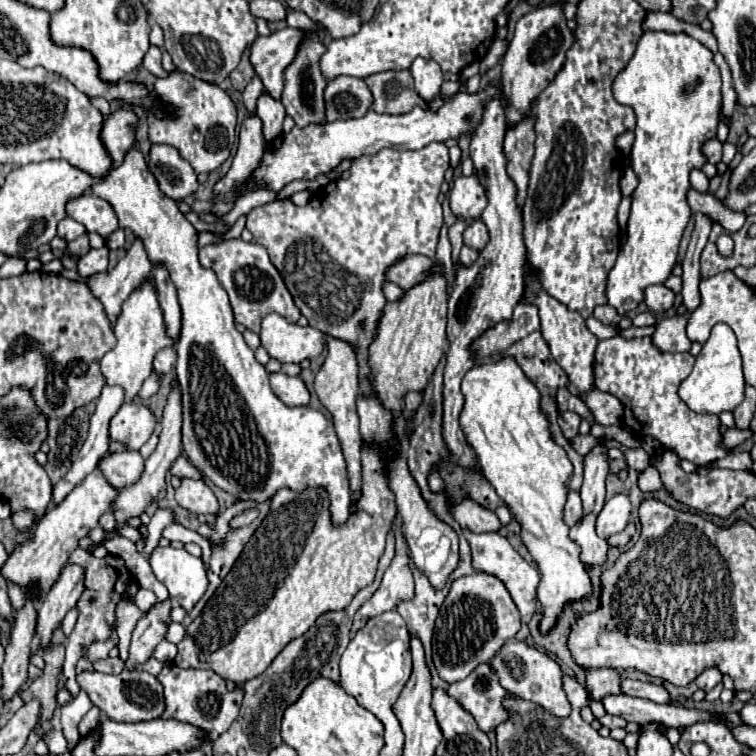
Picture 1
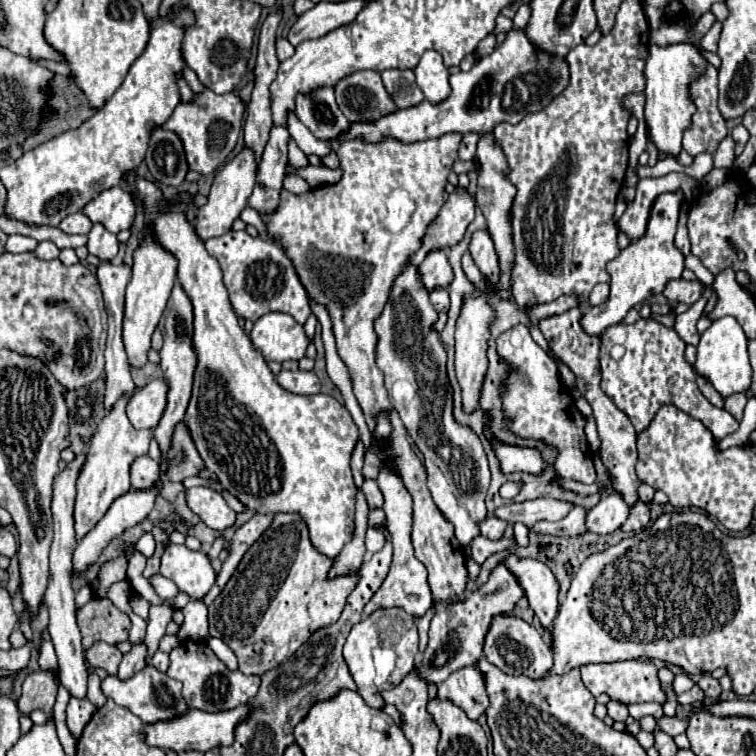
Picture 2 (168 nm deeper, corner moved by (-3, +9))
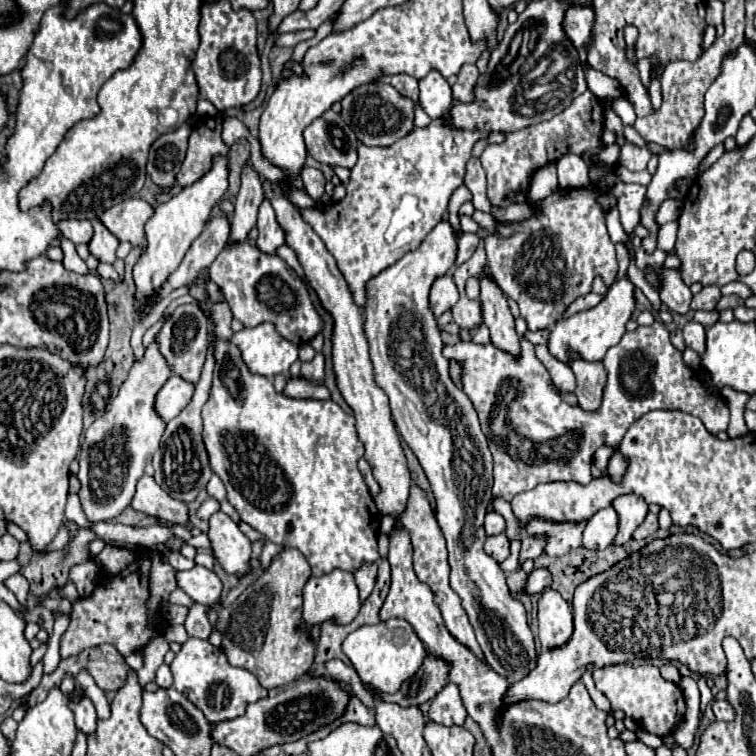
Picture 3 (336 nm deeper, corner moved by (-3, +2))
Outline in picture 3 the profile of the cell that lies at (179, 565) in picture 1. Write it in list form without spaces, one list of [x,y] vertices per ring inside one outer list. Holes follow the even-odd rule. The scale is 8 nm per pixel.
[[[195,566],[193,570],[177,572],[177,584],[193,598],[193,602],[203,604],[203,606],[219,604],[219,598],[223,592],[223,584],[219,576],[203,566]]]

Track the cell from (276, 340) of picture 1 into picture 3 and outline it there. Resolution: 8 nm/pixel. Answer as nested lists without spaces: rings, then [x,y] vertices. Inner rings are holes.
[[[269,322],[243,328],[235,332],[229,342],[239,348],[243,362],[253,374],[267,376],[269,380],[277,374],[287,374],[299,354],[299,346],[281,338]]]

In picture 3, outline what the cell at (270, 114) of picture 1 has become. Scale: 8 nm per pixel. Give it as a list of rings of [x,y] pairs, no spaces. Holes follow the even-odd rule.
[[[263,200],[261,208],[259,208],[259,220],[257,220],[257,230],[259,230],[259,238],[257,238],[257,248],[263,254],[275,254],[279,246],[285,244],[285,234],[279,228],[277,220],[275,220],[275,212],[271,208],[271,204],[267,200]]]

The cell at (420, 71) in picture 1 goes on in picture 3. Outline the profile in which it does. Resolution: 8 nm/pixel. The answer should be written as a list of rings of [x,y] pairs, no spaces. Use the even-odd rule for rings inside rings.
[[[429,72],[419,80],[419,102],[431,118],[441,118],[453,104],[451,86],[439,72]]]

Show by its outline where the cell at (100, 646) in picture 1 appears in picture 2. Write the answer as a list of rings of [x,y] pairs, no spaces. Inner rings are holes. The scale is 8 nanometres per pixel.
[[[93,597],[87,605],[77,609],[77,623],[85,649],[89,649],[97,641],[117,645],[129,639],[129,615],[119,611],[111,599]]]

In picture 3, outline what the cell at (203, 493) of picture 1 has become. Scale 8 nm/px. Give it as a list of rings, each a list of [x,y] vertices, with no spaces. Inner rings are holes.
[[[221,510],[209,518],[209,540],[213,544],[213,554],[219,566],[227,574],[233,574],[235,578],[251,574],[251,542],[239,530],[239,526]]]

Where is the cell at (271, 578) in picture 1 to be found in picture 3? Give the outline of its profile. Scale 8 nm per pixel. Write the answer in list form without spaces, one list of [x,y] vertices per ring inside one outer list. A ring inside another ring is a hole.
[[[285,548],[275,560],[273,564],[263,570],[263,574],[231,604],[219,610],[219,632],[223,634],[223,642],[221,642],[221,650],[225,652],[229,664],[245,668],[249,672],[253,672],[261,686],[271,690],[271,688],[279,688],[279,686],[287,686],[299,678],[303,678],[307,674],[307,670],[313,664],[315,658],[315,644],[311,644],[307,640],[307,628],[297,630],[297,624],[303,624],[301,618],[301,590],[307,582],[307,578],[311,576],[311,568],[305,560],[305,556],[301,552],[297,552],[295,548]]]

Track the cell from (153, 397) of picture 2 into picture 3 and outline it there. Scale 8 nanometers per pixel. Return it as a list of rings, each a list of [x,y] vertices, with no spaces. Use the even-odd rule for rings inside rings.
[[[173,374],[157,394],[157,402],[155,402],[157,414],[165,422],[173,420],[189,404],[189,398],[193,396],[193,390],[195,390],[195,384],[185,382],[181,376]]]

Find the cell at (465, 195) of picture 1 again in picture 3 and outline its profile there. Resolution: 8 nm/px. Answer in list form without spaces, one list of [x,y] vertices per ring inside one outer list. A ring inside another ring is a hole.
[[[441,220],[421,242],[421,246],[409,254],[405,254],[401,260],[397,260],[393,266],[385,268],[381,274],[371,278],[367,288],[367,304],[363,308],[365,316],[365,336],[369,342],[371,362],[375,370],[375,382],[379,388],[387,394],[391,404],[391,414],[397,426],[397,432],[405,438],[405,442],[411,446],[415,456],[419,458],[429,482],[431,490],[437,500],[437,522],[441,526],[441,532],[447,540],[449,550],[449,566],[451,566],[451,588],[459,594],[463,608],[469,616],[471,626],[475,628],[477,642],[485,654],[487,664],[509,682],[517,682],[525,678],[537,664],[535,654],[535,642],[533,632],[527,626],[527,614],[519,600],[515,600],[507,588],[505,574],[499,568],[493,558],[489,558],[483,552],[485,542],[485,530],[483,530],[483,518],[485,508],[491,502],[491,486],[493,486],[493,474],[491,474],[491,454],[485,440],[485,434],[479,428],[477,412],[473,404],[469,402],[467,394],[457,388],[449,376],[449,360],[443,358],[443,342],[439,334],[439,326],[435,322],[435,316],[429,308],[429,290],[433,282],[447,274],[449,268],[455,264],[457,256],[457,236],[449,222]]]

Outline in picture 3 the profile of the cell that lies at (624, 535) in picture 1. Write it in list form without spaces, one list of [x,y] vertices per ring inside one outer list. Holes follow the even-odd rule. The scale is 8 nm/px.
[[[647,514],[647,518],[643,520],[643,524],[635,530],[635,534],[633,534],[633,538],[635,540],[645,540],[645,538],[651,538],[655,532],[659,530],[659,524],[657,524],[657,516],[655,514]]]

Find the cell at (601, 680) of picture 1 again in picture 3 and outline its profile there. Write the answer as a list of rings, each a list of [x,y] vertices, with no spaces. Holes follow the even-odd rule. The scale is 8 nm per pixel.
[[[617,664],[617,666],[595,668],[593,680],[597,690],[603,692],[611,702],[611,710],[625,712],[625,716],[633,718],[643,730],[657,734],[661,738],[669,736],[685,716],[683,690],[677,684],[663,680],[659,668],[653,664],[639,664],[639,666]],[[677,716],[679,716],[679,724],[675,724]]]

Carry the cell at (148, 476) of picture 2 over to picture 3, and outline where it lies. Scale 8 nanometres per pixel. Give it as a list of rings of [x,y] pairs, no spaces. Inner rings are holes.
[[[143,476],[137,482],[137,492],[133,496],[131,508],[143,514],[159,516],[171,524],[187,526],[189,524],[189,508],[185,502],[173,500],[169,494],[165,494],[157,482],[151,476]]]

